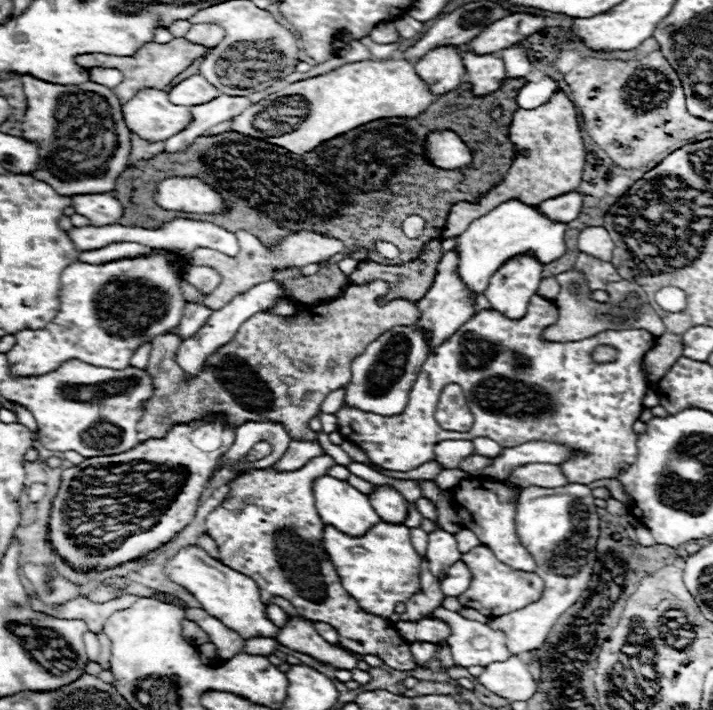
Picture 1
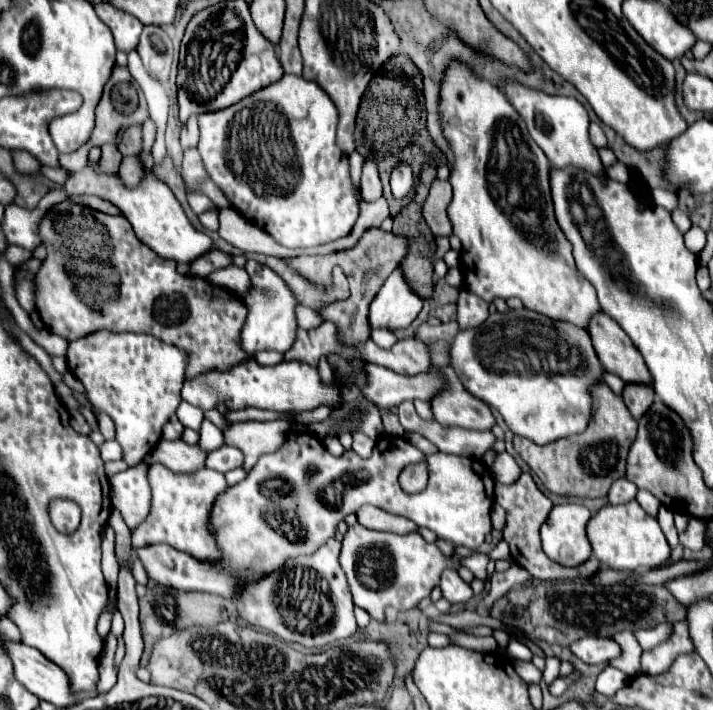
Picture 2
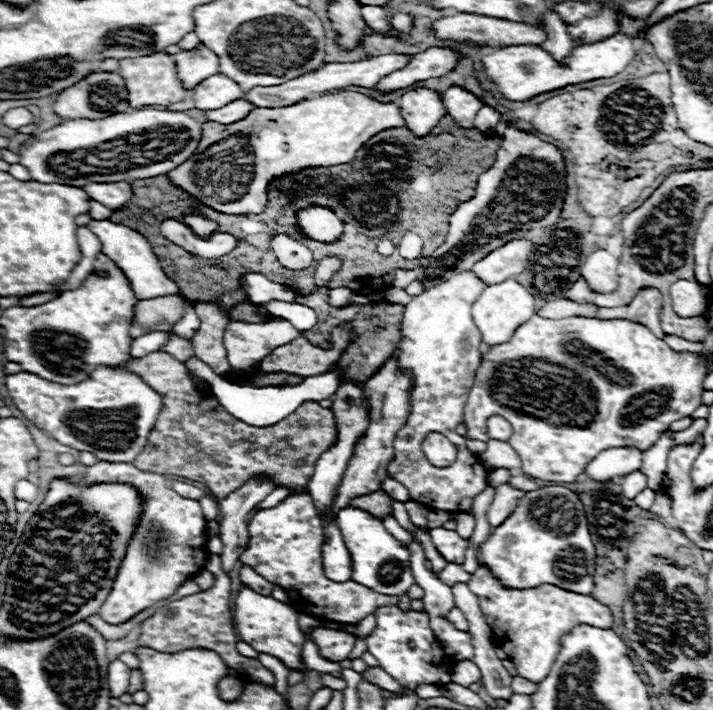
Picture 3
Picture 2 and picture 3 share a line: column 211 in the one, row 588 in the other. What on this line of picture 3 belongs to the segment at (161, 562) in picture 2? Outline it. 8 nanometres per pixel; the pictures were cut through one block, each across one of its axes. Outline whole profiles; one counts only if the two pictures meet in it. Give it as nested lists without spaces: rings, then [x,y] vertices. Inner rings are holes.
[[[546,486],[534,492],[526,492],[522,500],[518,500],[516,510],[510,514],[510,518],[494,528],[494,532],[488,536],[488,540],[480,548],[480,562],[488,564],[492,574],[500,578],[504,586],[512,588],[536,588],[540,584],[554,584],[558,588],[590,594],[594,588],[594,568],[596,568],[596,552],[588,530],[588,520],[582,502],[578,496],[564,488],[564,486]]]

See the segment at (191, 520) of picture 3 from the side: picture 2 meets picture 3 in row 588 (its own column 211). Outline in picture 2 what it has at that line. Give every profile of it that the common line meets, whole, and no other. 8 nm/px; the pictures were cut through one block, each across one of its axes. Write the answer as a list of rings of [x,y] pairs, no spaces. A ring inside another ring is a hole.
[[[284,74],[282,80],[254,92],[234,106],[200,114],[198,124],[198,150],[210,178],[252,224],[266,230],[288,248],[318,246],[350,234],[364,198],[350,178],[348,154],[336,146],[338,108],[318,84],[302,76]]]

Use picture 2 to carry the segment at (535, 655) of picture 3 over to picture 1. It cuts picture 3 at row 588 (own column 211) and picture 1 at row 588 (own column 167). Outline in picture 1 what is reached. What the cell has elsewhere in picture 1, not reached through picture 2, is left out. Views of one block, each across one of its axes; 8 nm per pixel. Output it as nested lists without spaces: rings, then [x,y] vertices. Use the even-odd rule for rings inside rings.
[[[480,544],[480,546],[472,548],[470,552],[462,554],[462,562],[468,566],[470,576],[472,576],[468,590],[458,596],[460,604],[466,608],[474,608],[486,616],[502,616],[502,614],[520,610],[532,602],[536,602],[542,596],[544,582],[540,576],[536,576],[534,572],[520,572],[514,568],[508,568],[492,554],[492,550],[488,546]]]

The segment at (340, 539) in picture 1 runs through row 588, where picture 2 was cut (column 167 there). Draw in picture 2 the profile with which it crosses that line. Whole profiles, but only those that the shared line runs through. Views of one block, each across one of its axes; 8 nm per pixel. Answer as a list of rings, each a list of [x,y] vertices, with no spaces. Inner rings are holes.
[[[94,332],[92,336],[84,336],[80,340],[72,340],[68,342],[68,370],[72,370],[72,374],[84,384],[86,388],[86,396],[90,400],[90,404],[102,412],[106,412],[112,420],[114,420],[114,426],[116,426],[116,442],[122,446],[122,458],[124,462],[128,462],[128,466],[136,466],[142,462],[142,458],[146,454],[150,454],[156,444],[160,442],[160,432],[162,432],[162,426],[170,420],[170,416],[174,416],[178,404],[182,402],[180,400],[180,388],[184,384],[184,364],[186,364],[186,356],[184,352],[180,352],[178,348],[172,348],[170,344],[164,344],[162,340],[156,340],[154,336],[148,336],[148,334],[122,334],[122,336],[116,336],[114,332]]]

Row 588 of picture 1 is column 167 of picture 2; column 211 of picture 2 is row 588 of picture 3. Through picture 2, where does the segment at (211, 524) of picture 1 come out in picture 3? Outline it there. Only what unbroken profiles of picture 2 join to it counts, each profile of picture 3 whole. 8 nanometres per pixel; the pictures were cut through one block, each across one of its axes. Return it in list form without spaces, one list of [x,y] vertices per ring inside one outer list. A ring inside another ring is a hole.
[[[292,492],[280,504],[264,510],[256,510],[248,522],[248,546],[240,554],[240,562],[252,566],[272,584],[278,584],[288,592],[290,604],[300,614],[314,618],[326,618],[342,624],[358,624],[368,614],[382,606],[398,604],[398,596],[386,596],[372,592],[356,582],[332,582],[322,570],[322,544],[324,524],[314,500],[308,492]]]

